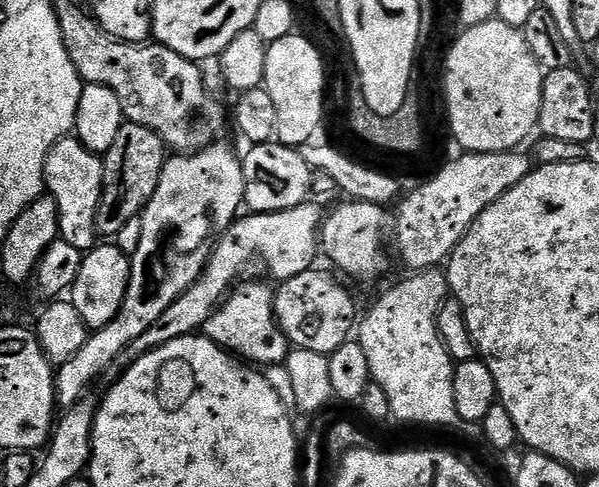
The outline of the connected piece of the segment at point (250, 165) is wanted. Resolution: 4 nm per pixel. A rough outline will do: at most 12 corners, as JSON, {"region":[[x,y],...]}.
{"region":[[252,145],[244,205],[273,213],[309,200],[314,170],[296,147]]}

